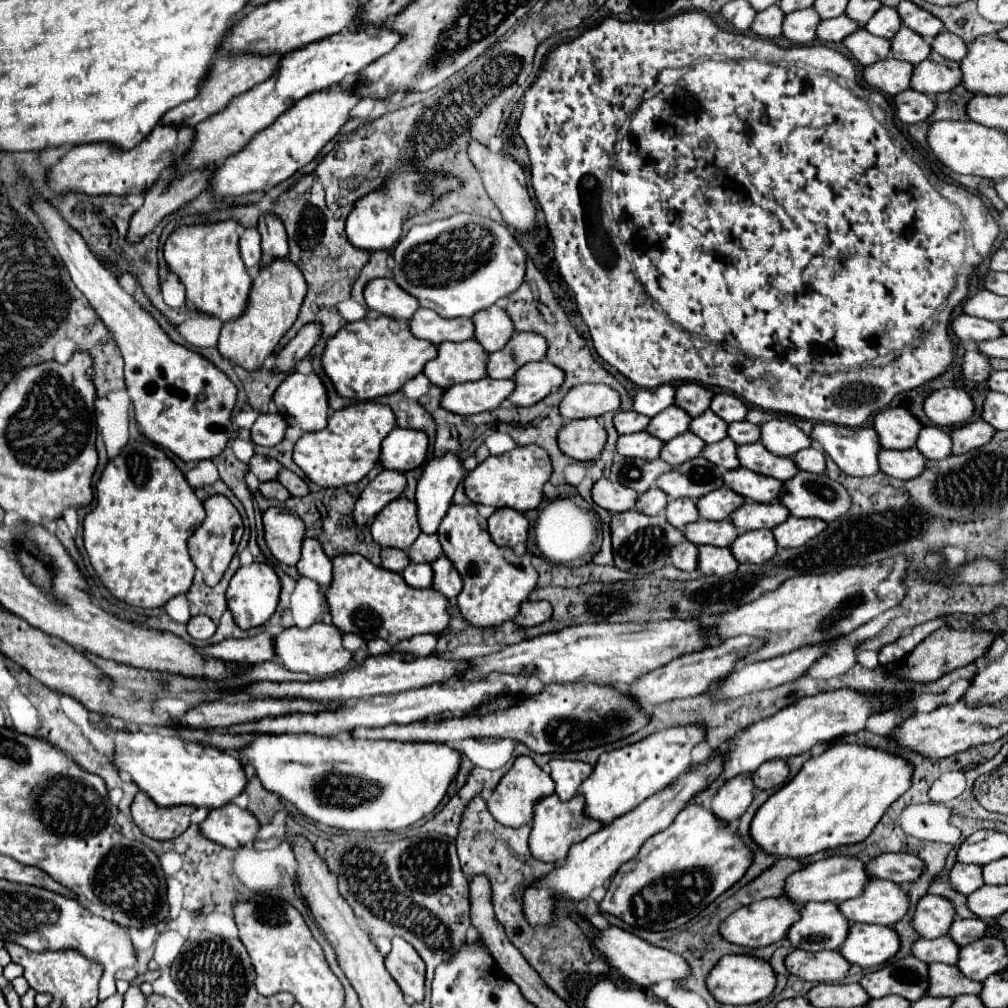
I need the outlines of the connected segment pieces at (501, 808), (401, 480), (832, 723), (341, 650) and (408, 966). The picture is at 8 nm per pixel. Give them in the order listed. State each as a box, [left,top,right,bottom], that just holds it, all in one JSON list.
[[488,756,554,828],[354,470,406,526],[688,690,894,806],[274,624,352,678],[386,938,424,1002]]

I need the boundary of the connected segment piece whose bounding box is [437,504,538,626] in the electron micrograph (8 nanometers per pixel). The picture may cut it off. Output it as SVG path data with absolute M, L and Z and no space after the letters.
M452 504L437 534L446 558L452 560L464 582L464 588L458 596L462 616L476 626L500 626L502 622L512 620L538 582L538 572L532 566L532 554L526 552L524 556L516 556L512 548L500 548L492 544L486 518L478 514L474 504Z

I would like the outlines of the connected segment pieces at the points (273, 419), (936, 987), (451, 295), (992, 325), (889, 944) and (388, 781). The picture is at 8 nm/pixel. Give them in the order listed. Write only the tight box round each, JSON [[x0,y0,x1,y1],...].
[[252,414,288,446],[928,964,980,998],[394,214,526,318],[952,314,1004,344],[840,924,900,968],[242,734,462,832]]

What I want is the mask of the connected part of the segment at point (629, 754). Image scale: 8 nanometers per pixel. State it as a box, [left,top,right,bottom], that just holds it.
[580,726,704,824]

